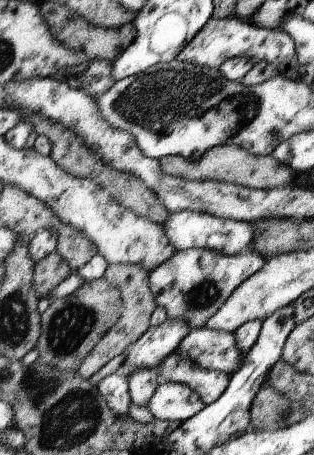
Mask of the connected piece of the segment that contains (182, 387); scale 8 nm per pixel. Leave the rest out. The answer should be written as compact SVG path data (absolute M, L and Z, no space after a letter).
M166 382L158 385L147 407L156 419L182 423L198 414L205 404L186 384Z

